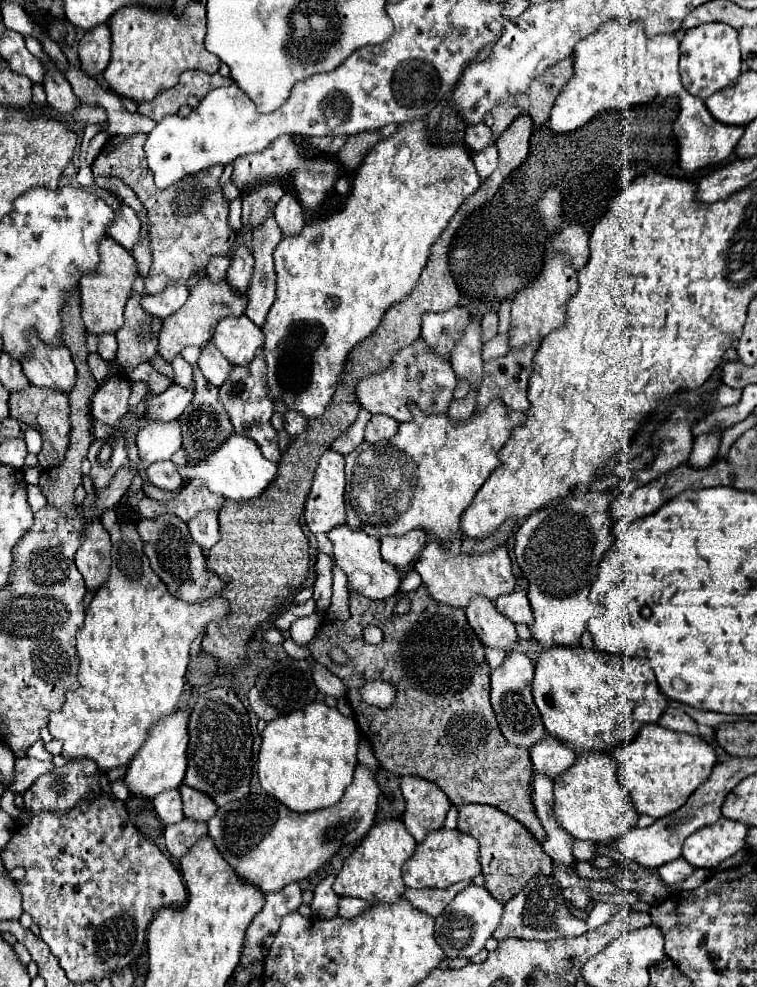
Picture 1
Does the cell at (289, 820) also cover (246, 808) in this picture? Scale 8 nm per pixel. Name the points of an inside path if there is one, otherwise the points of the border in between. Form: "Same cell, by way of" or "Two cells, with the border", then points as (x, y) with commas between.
Same cell, by way of (275, 808)

